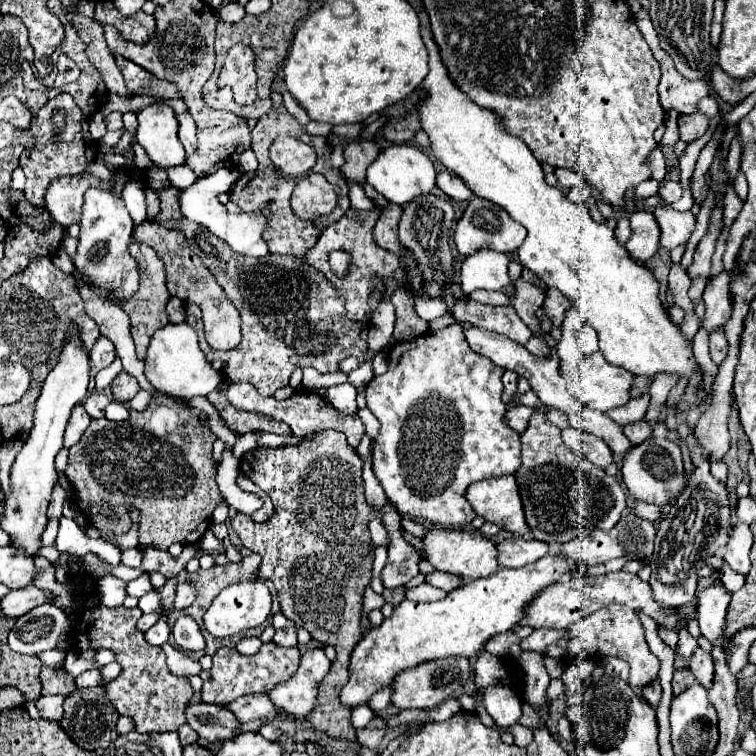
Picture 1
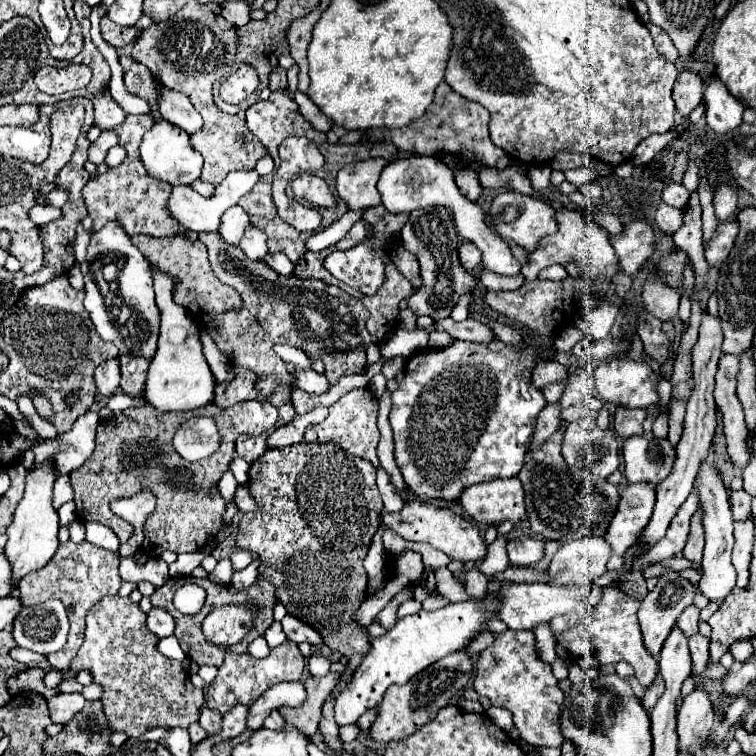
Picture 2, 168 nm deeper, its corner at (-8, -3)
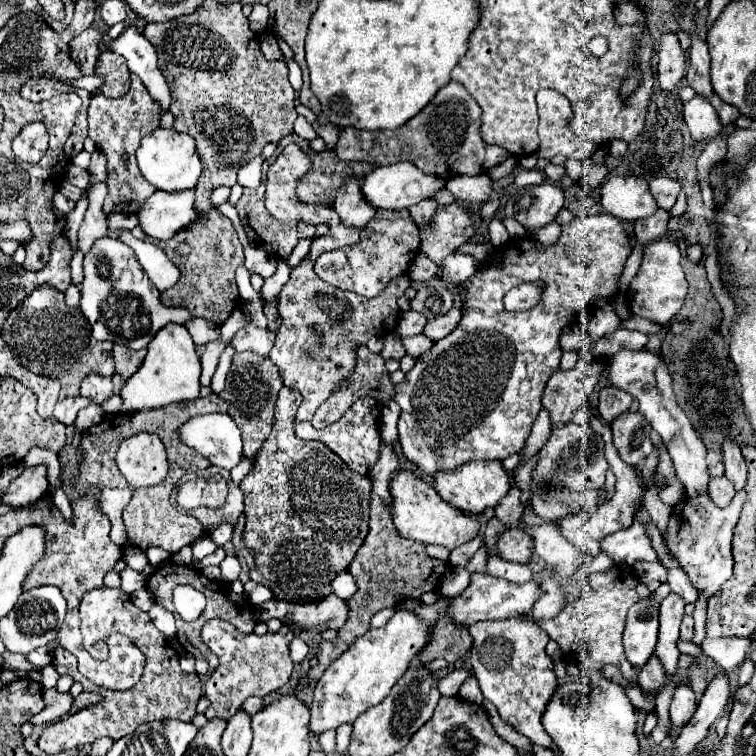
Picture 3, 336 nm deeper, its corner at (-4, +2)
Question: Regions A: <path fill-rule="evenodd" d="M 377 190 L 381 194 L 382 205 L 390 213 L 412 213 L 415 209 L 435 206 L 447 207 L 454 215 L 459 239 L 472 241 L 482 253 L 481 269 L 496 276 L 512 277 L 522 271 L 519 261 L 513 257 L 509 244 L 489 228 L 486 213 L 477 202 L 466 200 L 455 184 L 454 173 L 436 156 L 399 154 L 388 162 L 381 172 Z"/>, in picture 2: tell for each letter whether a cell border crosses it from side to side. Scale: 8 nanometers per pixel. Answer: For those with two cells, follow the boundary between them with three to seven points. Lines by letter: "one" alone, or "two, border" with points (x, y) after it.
A: one

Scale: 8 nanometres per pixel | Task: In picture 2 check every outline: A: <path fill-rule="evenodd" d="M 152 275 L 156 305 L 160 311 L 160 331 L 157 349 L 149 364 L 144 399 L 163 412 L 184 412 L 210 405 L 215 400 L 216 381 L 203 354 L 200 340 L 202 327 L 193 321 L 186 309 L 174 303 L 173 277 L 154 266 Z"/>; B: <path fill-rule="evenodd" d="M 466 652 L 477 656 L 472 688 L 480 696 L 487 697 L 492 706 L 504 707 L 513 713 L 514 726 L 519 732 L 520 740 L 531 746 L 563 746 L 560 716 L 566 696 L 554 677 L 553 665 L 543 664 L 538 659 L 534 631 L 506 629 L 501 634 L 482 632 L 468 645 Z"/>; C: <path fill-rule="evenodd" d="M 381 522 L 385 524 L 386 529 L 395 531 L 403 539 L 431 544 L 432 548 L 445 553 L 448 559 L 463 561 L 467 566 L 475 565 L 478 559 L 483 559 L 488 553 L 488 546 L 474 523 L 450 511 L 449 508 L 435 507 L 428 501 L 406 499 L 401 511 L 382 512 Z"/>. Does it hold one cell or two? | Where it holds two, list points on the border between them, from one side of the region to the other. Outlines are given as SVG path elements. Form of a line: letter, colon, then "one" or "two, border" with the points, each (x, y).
A: one
B: two, border (495, 634), (493, 643), (477, 657)
C: one

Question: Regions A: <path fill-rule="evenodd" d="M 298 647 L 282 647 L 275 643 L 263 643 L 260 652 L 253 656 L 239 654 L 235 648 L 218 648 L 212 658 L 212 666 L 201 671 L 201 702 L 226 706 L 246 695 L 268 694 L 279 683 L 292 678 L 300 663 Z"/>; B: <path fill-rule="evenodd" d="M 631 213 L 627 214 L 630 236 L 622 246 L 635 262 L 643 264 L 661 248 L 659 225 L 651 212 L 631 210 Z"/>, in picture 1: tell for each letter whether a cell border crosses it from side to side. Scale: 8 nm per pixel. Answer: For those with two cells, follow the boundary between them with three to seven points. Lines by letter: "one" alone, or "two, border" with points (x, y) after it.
A: one
B: one

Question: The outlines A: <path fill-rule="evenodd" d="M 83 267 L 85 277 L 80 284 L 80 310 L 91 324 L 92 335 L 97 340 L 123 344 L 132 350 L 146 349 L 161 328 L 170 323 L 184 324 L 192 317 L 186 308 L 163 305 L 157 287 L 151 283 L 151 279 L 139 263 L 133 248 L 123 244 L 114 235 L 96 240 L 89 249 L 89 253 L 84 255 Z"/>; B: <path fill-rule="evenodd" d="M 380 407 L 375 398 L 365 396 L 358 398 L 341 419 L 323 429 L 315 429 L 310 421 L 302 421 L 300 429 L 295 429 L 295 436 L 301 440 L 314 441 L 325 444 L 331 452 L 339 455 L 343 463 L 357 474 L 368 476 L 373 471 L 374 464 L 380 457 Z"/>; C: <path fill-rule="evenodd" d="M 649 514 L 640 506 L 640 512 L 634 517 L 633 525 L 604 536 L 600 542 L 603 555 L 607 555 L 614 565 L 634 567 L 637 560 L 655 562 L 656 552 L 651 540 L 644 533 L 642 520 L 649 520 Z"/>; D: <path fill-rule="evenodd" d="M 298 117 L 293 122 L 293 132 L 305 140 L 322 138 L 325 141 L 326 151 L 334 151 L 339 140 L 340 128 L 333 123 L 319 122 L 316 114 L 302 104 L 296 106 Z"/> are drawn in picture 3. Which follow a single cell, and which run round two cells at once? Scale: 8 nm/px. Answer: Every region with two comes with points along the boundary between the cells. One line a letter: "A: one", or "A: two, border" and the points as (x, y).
A: one
B: one
C: one
D: two, border (298, 114), (305, 118), (319, 137)

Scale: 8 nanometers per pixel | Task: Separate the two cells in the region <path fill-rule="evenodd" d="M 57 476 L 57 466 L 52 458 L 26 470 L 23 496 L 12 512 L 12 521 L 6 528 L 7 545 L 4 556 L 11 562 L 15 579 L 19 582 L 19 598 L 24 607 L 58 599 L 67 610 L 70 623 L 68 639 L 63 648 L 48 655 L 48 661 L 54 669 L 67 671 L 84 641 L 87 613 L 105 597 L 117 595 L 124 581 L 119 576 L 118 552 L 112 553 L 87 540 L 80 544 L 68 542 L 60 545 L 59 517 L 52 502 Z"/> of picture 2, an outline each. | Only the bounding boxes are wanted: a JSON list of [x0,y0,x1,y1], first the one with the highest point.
[[4,458,59,582],[19,540,123,671]]

